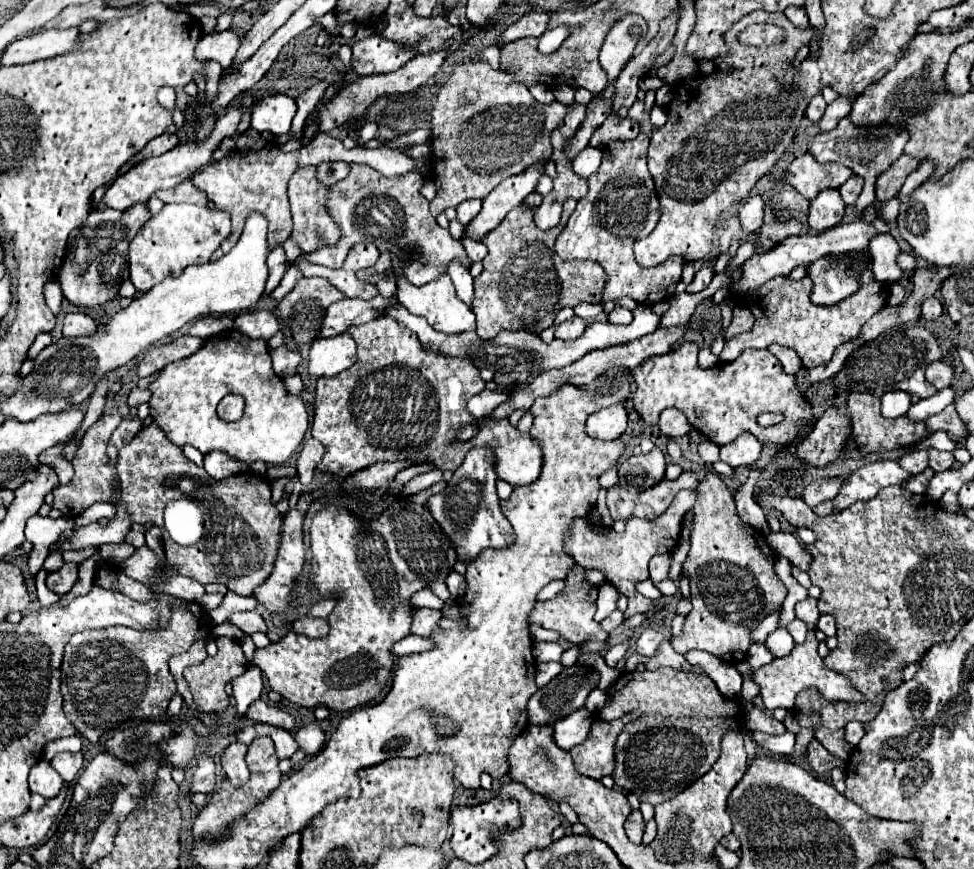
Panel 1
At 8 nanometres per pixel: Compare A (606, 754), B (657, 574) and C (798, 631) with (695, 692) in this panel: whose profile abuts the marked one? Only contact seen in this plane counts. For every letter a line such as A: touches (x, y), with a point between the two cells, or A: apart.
A: touches (614, 749)
B: apart
C: apart

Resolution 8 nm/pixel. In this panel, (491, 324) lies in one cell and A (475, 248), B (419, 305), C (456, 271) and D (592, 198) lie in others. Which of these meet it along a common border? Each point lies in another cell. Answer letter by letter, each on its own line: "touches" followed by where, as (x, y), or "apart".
A: touches (486, 248)
B: touches (474, 316)
C: touches (473, 292)
D: touches (581, 258)

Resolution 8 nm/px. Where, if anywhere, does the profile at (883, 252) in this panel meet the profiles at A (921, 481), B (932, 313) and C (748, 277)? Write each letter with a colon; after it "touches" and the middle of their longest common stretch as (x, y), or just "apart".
A: apart
B: apart
C: touches (869, 241)

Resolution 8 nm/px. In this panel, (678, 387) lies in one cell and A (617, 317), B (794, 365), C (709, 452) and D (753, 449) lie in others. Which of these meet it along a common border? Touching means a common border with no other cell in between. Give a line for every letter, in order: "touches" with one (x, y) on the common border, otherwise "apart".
A: apart
B: touches (781, 364)
C: touches (713, 442)
D: touches (740, 435)

